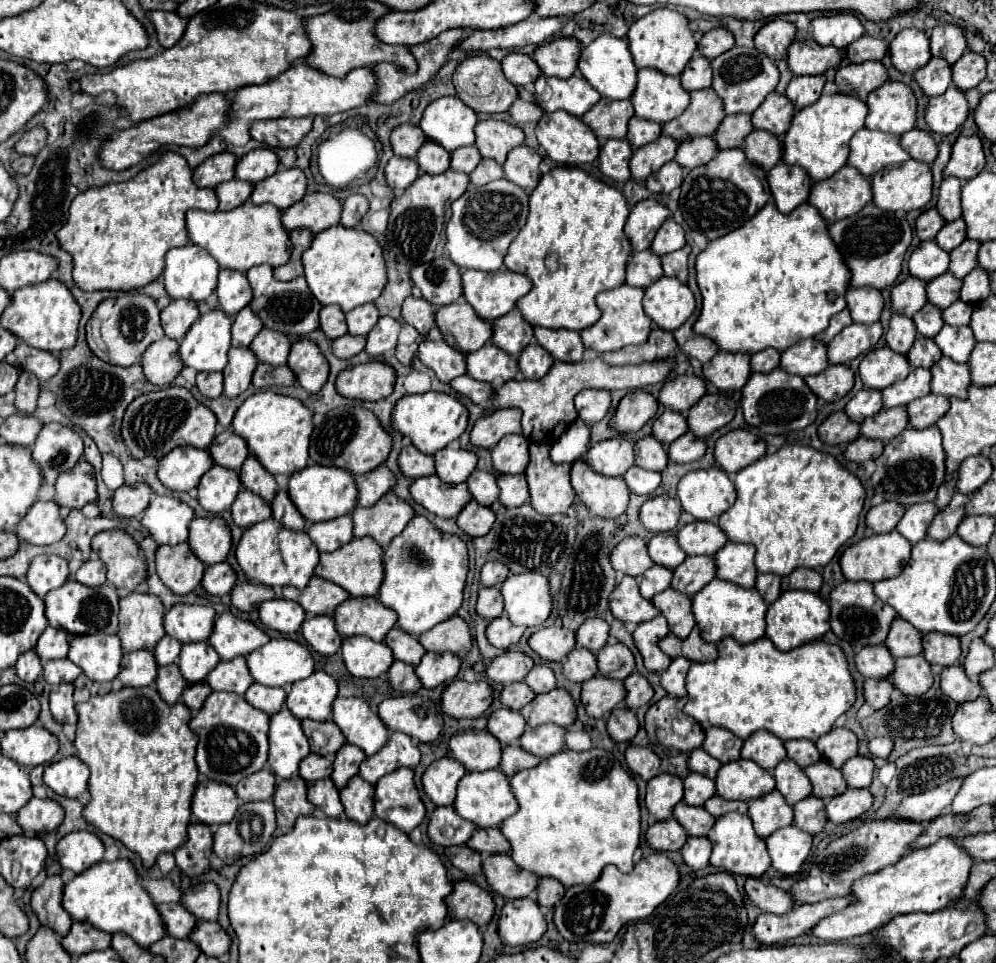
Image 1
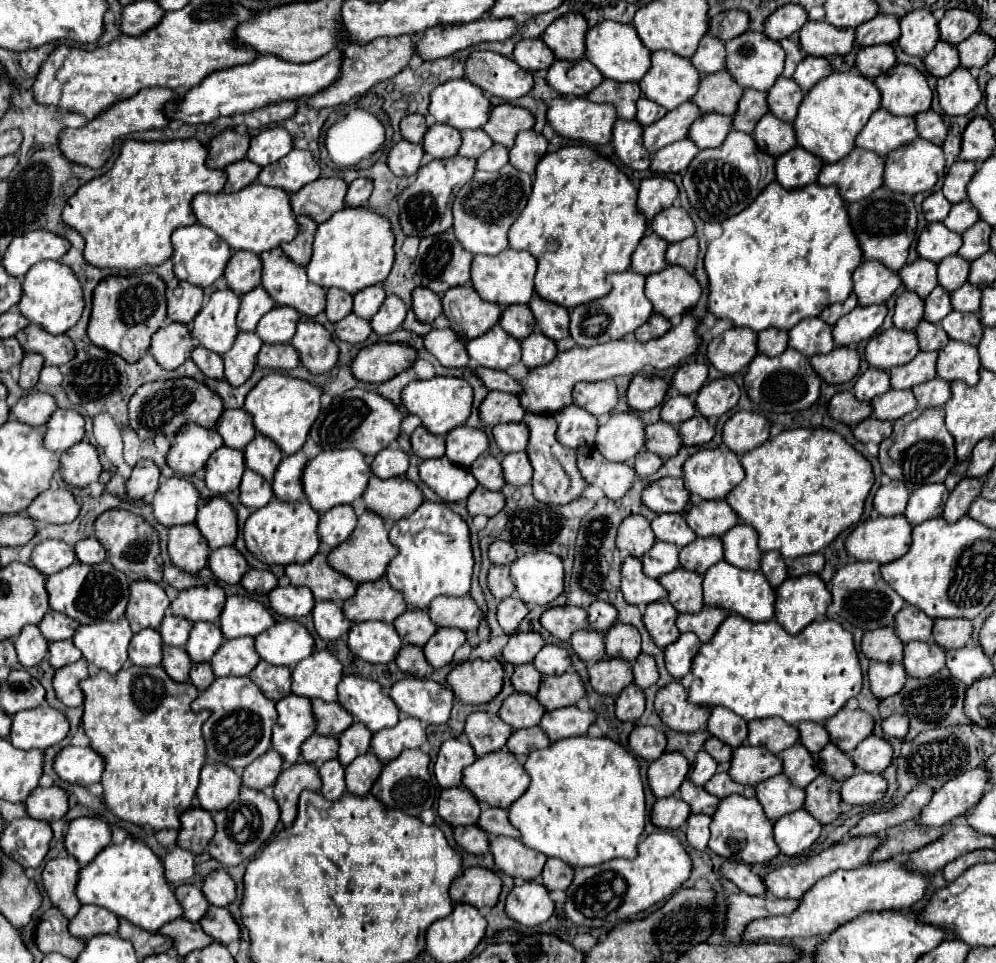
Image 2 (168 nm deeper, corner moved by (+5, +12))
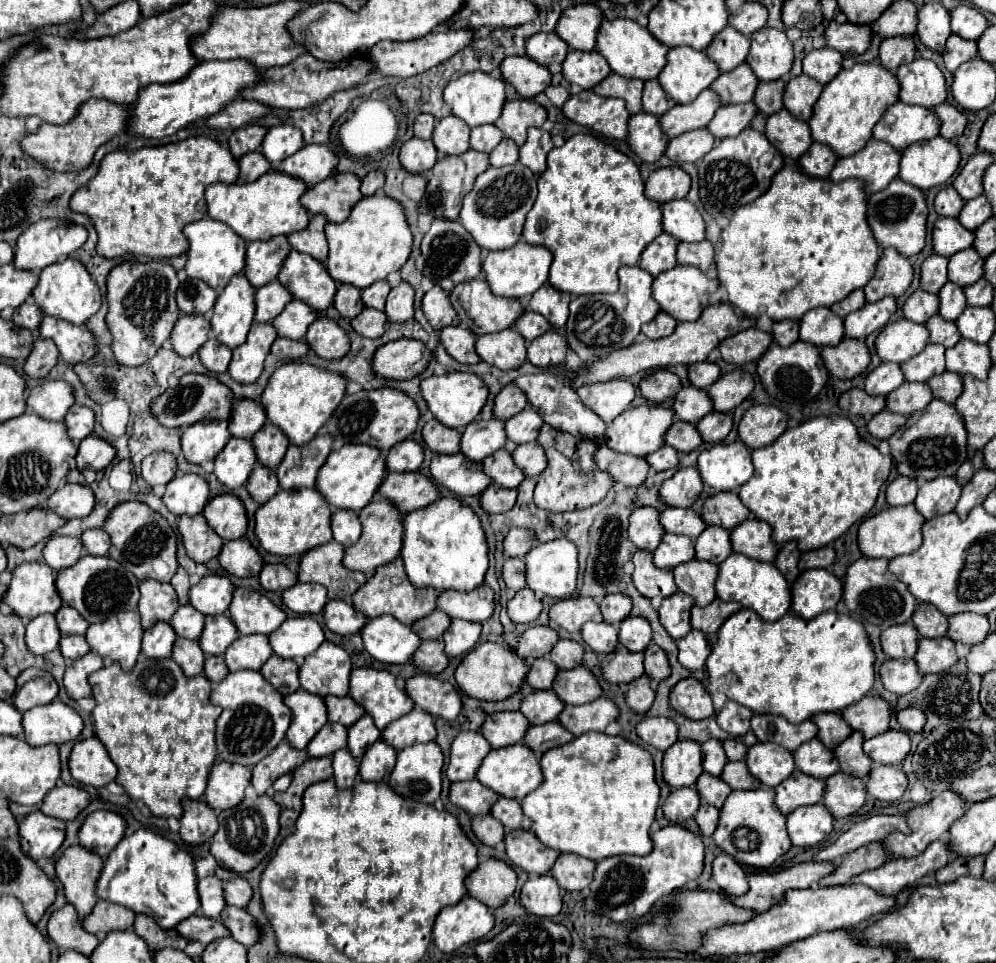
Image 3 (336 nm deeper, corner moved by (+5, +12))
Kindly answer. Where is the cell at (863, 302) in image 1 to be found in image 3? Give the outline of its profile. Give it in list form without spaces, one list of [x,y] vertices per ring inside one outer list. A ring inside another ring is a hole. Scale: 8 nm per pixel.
[[[894,248],[882,252],[874,278],[864,286],[866,300],[878,302],[884,296],[902,296],[914,280],[914,268],[910,260],[898,254]]]

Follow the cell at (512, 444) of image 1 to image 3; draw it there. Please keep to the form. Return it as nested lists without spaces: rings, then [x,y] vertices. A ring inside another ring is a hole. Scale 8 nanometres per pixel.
[[[524,408],[516,418],[510,418],[506,422],[506,434],[514,444],[524,444],[524,442],[534,442],[544,420],[542,416],[532,408]]]

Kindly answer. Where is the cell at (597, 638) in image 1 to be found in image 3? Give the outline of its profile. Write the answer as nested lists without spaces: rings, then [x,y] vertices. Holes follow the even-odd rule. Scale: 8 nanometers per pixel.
[[[608,594],[600,602],[600,608],[602,608],[604,622],[608,622],[608,624],[620,624],[626,616],[630,616],[632,600],[628,600],[628,596],[624,596],[624,594]]]

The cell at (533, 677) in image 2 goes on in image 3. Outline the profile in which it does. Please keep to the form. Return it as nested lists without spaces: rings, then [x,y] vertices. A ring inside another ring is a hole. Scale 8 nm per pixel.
[[[546,656],[544,658],[536,658],[532,662],[532,668],[528,672],[528,680],[526,682],[534,690],[550,690],[558,672],[560,670],[556,668],[556,664],[552,664],[552,660],[548,660]]]

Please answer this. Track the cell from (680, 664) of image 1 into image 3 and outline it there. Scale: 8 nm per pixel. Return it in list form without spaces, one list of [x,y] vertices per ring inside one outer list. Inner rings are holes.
[[[692,630],[688,636],[684,636],[684,640],[678,640],[678,648],[678,660],[688,670],[700,670],[712,652],[708,636],[700,630]]]

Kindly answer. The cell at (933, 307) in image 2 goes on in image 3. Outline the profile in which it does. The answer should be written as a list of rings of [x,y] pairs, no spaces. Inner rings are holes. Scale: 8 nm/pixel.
[[[948,282],[944,284],[944,288],[940,290],[940,316],[946,320],[956,320],[956,316],[960,316],[960,312],[964,312],[966,308],[966,300],[964,300],[964,290],[958,288],[958,284]]]

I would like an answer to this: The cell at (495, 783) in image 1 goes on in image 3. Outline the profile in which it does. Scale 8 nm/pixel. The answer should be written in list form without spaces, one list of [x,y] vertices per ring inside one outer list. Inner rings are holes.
[[[524,742],[506,746],[506,748],[500,748],[500,750],[492,750],[482,760],[476,778],[484,786],[488,786],[494,792],[498,792],[500,796],[504,796],[504,798],[516,798],[516,800],[522,800],[526,794],[530,794],[532,790],[536,790],[544,782],[540,760],[538,760],[538,756]]]

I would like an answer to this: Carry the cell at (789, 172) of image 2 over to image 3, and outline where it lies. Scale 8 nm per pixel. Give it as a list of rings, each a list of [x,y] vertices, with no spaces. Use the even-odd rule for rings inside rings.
[[[812,144],[810,150],[798,160],[800,168],[804,170],[804,174],[808,176],[816,176],[816,178],[828,178],[834,164],[836,164],[836,152],[832,152],[832,148],[828,148],[828,144]]]

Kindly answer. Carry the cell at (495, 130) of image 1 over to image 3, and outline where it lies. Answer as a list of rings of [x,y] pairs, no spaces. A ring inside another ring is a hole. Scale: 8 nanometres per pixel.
[[[508,100],[504,104],[502,116],[496,120],[496,126],[506,138],[512,138],[518,146],[526,142],[526,130],[530,126],[540,128],[548,118],[546,108],[532,100]]]

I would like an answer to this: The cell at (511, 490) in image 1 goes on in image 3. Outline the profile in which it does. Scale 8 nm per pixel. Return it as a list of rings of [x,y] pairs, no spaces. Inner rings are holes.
[[[538,442],[520,444],[514,450],[514,460],[524,470],[524,474],[532,476],[532,478],[536,478],[540,472],[544,472],[544,466],[548,466],[548,460],[544,456],[544,448]]]

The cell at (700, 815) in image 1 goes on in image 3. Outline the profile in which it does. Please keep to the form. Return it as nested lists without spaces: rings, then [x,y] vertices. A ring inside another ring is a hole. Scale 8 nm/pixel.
[[[702,772],[698,782],[696,782],[696,788],[700,792],[700,798],[716,808],[722,808],[724,800],[728,798],[728,794],[732,792],[732,788],[718,776],[712,776],[708,772]]]

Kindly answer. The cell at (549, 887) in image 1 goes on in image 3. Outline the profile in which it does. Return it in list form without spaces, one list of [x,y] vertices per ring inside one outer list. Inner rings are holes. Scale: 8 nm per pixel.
[[[560,854],[552,868],[552,876],[564,890],[584,890],[594,876],[596,862],[576,856],[576,854]]]

